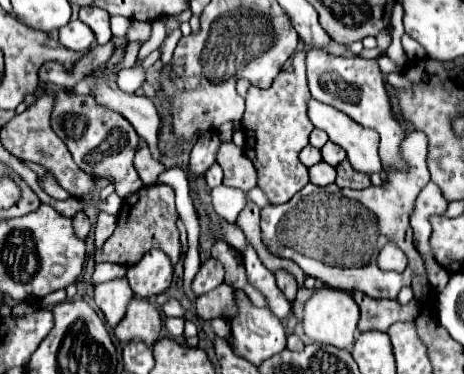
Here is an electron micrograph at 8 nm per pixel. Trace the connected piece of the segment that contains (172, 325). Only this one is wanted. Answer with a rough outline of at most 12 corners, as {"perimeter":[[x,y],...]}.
{"perimeter":[[165,319],[171,337],[183,337],[183,319]]}

